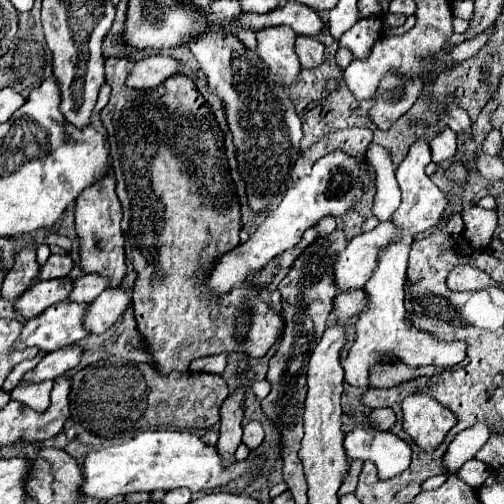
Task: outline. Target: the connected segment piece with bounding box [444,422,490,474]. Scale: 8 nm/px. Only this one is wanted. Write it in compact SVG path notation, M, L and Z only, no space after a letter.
M480 422L480 426L472 426L470 430L460 432L444 454L444 464L448 468L448 474L458 472L464 462L474 458L488 438L490 438L490 428L484 422Z

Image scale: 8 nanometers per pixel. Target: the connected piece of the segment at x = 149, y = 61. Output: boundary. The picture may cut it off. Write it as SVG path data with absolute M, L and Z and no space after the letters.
M154 54L154 56L140 58L130 70L126 78L126 86L128 88L156 88L166 78L178 74L178 66L180 62L172 56Z

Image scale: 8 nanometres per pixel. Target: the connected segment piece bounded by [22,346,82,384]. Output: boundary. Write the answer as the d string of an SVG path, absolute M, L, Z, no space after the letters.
M68 346L68 348L60 348L54 350L50 354L46 354L36 368L32 368L30 372L24 374L24 382L44 382L44 380L54 380L58 376L62 376L66 370L74 368L78 364L82 356L82 350L78 346Z

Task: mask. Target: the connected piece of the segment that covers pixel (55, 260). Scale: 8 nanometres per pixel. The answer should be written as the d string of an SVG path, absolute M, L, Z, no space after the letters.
M52 254L42 266L40 266L40 274L38 280L52 280L52 278L64 278L68 272L72 270L72 258L60 256L60 254Z

